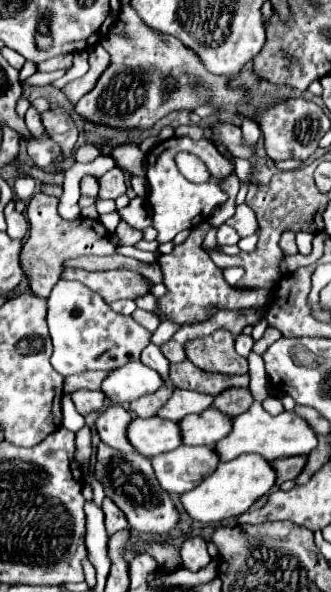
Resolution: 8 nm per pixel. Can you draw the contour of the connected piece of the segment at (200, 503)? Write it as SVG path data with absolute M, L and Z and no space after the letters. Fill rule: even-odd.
M245 454L231 462L221 462L217 470L207 476L197 488L181 494L181 504L185 512L199 522L221 522L231 516L239 516L251 508L255 500L265 496L275 484L275 474L271 464L259 454Z

